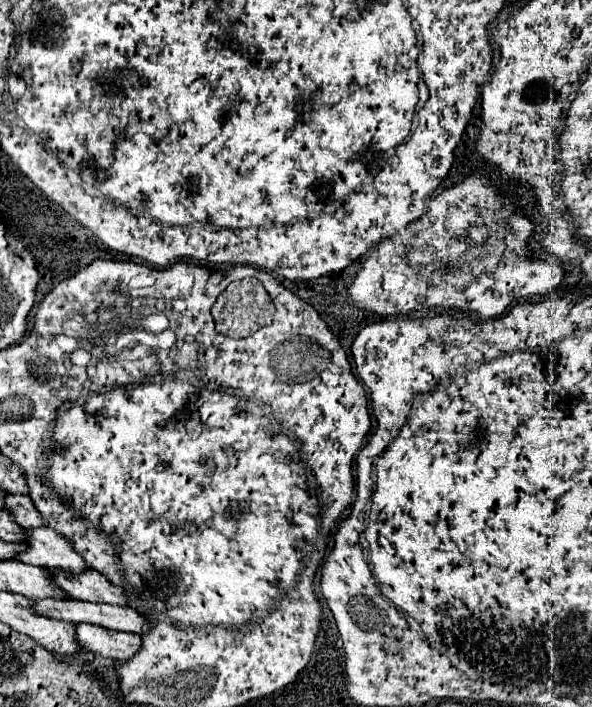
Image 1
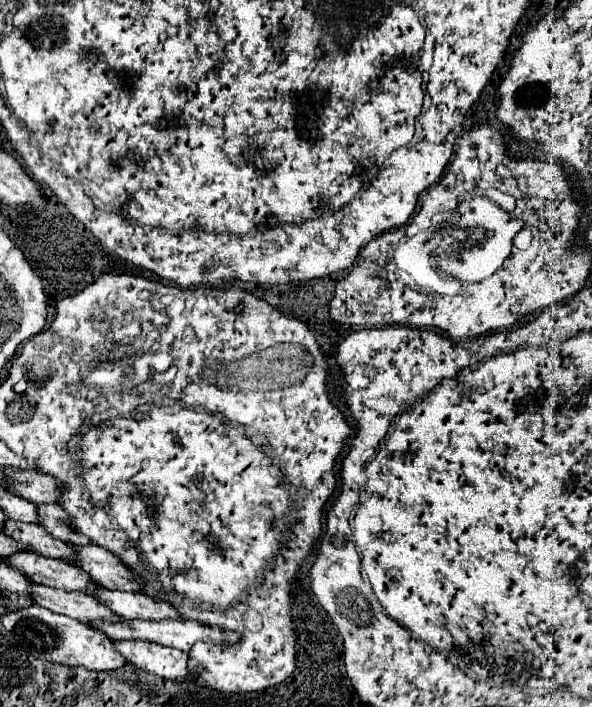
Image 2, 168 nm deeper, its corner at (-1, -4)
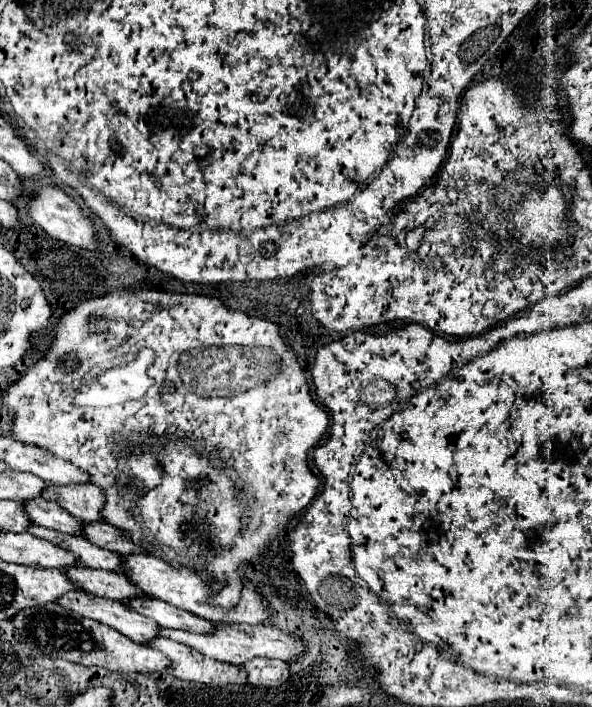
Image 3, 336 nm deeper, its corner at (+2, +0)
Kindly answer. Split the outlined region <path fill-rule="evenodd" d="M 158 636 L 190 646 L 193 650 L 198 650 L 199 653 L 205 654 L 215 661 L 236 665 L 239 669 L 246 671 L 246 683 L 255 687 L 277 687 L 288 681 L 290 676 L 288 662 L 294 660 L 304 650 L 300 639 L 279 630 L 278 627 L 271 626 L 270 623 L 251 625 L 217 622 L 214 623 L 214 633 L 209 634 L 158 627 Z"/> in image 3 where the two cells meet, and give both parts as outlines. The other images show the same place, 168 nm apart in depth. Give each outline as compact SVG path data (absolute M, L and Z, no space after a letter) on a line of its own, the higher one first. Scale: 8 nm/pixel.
M217 622L214 623L214 633L209 634L198 634L188 632L187 630L158 627L158 636L183 643L185 646L190 646L193 650L198 650L199 653L213 658L215 661L225 662L228 665L236 665L237 667L246 664L247 661L251 661L252 658L256 657L279 659L288 663L303 653L304 650L304 645L302 645L300 639L283 632L283 630L279 630L278 627L271 626L270 623L251 625Z
M256 657L239 669L246 671L246 683L252 686L280 686L288 681L290 670L288 663L279 659Z

